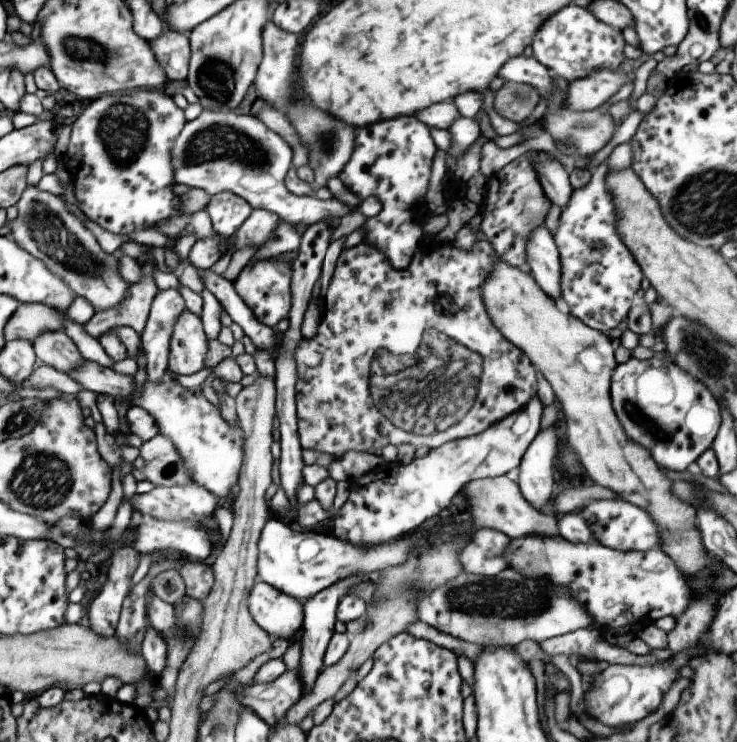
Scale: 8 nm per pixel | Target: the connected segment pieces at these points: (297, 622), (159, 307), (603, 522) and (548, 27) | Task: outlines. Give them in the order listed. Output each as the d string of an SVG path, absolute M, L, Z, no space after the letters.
M255 581L250 588L246 606L251 619L272 640L297 638L302 624L302 604L278 592L275 588Z
M159 289L150 303L148 318L140 333L140 348L145 355L147 381L160 381L167 375L167 360L173 326L185 306L174 289Z
M617 498L616 500L595 500L579 513L585 525L591 530L592 538L602 546L624 551L647 551L662 544L660 533L652 517L645 510Z
M571 4L541 24L530 46L536 62L547 69L551 76L563 78L569 84L600 69L617 71L625 60L625 45L621 31L603 24L588 9Z

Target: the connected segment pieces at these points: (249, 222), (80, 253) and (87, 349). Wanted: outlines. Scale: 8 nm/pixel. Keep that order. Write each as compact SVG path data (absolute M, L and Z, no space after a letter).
M253 209L241 227L235 232L235 249L259 247L279 225L275 214L262 209Z
M26 186L14 205L17 216L8 224L10 234L7 238L15 242L22 250L41 260L62 282L77 296L87 300L95 313L119 307L126 300L129 285L118 272L118 260L112 254L105 254L89 230L81 225L75 216L64 207L62 196L53 196L41 192L37 186Z
M65 313L61 314L64 316L63 332L75 344L83 360L93 362L104 368L111 367L114 361L103 351L99 342L95 338L88 336L81 325L68 320Z

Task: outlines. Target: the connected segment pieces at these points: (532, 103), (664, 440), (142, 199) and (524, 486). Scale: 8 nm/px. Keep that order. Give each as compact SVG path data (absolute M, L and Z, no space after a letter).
M505 81L493 94L493 108L505 119L520 123L526 119L538 103L536 90L530 85Z
M626 356L622 364L613 368L609 397L615 417L629 441L649 452L655 465L666 471L684 471L711 447L720 426L720 410L712 393L687 372L681 371L671 360L652 357L636 360Z
M136 89L129 94L102 95L91 101L75 122L69 124L69 144L61 157L73 182L77 208L85 218L111 234L129 237L132 232L155 229L157 223L183 214L180 196L171 191L175 182L170 153L186 122L182 110L162 90Z
M553 426L543 431L539 430L524 451L516 470L516 486L521 492L521 497L533 509L539 510L541 506L550 502L559 442Z

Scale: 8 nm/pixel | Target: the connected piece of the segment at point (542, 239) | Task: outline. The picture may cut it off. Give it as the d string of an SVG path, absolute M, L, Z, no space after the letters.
M538 225L526 237L524 256L528 272L539 288L553 300L560 298L560 257L545 226Z

